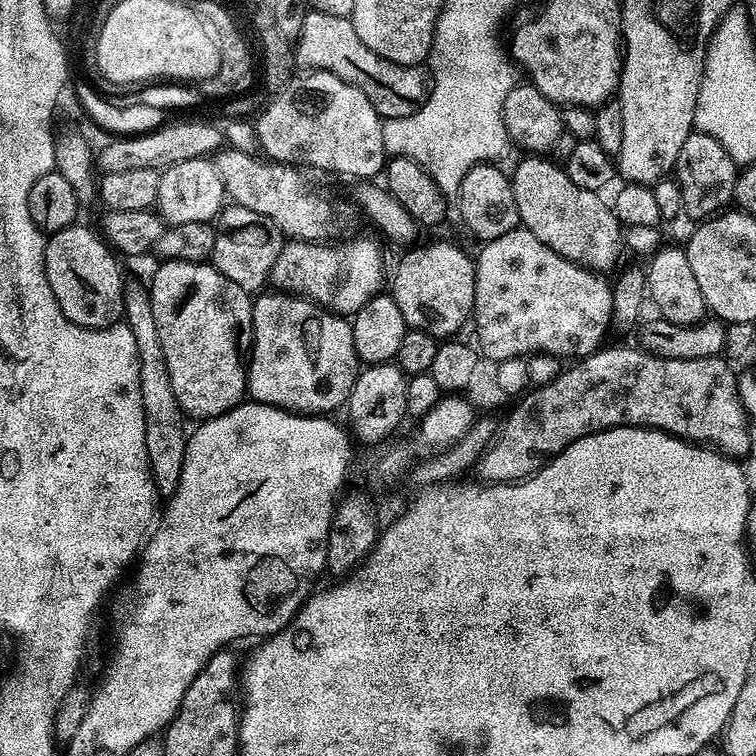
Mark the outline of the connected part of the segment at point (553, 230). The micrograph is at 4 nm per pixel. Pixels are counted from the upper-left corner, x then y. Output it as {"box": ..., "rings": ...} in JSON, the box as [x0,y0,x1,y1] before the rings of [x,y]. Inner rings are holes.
{"box":[510,154,622,274],"rings":[[[528,154],[516,164],[516,169],[511,169],[510,179],[514,190],[514,202],[518,202],[520,223],[539,242],[545,243],[550,250],[554,250],[562,258],[574,264],[583,265],[592,269],[597,274],[607,273],[607,268],[617,267],[616,259],[622,253],[621,231],[622,225],[612,213],[607,203],[600,201],[600,192],[582,190],[575,182],[570,182],[567,172],[557,161],[544,154]]]}

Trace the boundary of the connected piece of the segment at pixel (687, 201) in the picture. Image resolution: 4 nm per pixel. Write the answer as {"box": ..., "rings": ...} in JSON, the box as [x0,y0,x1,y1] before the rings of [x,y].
{"box":[674,130,737,222],"rings":[[[693,130],[686,138],[686,142],[682,142],[682,150],[678,150],[678,162],[674,169],[675,179],[679,181],[680,189],[683,190],[685,215],[699,222],[727,207],[734,198],[737,171],[736,161],[730,158],[730,154],[726,154],[718,138]]]}

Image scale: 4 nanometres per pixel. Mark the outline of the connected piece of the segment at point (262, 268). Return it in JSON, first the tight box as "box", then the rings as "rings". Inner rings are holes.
{"box":[210,204,285,294],"rings":[[[232,204],[225,207],[218,217],[218,231],[210,263],[223,276],[230,278],[230,282],[242,286],[242,290],[249,294],[256,294],[265,287],[264,283],[269,283],[272,268],[278,262],[285,243],[284,235],[266,218],[262,218],[262,214],[254,214],[254,210]]]}

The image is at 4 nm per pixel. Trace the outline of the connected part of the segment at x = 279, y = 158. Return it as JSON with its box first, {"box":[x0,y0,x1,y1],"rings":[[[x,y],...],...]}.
{"box":[255,70,386,178],"rings":[[[312,70],[300,75],[279,89],[273,95],[276,97],[265,108],[263,105],[262,111],[255,117],[256,143],[259,151],[264,151],[261,153],[277,164],[299,166],[304,170],[317,168],[320,172],[333,172],[336,176],[352,176],[351,178],[379,177],[386,163],[382,142],[384,120],[374,110],[370,98],[366,98],[362,90],[350,86],[350,82],[342,82],[342,78],[329,72]]]}

